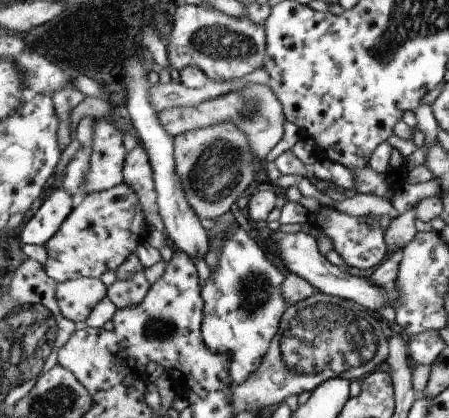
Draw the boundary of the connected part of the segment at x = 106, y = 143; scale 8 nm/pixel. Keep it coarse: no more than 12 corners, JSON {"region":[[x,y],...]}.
{"region":[[108,116],[95,123],[85,186],[92,192],[124,182],[124,132]]}

